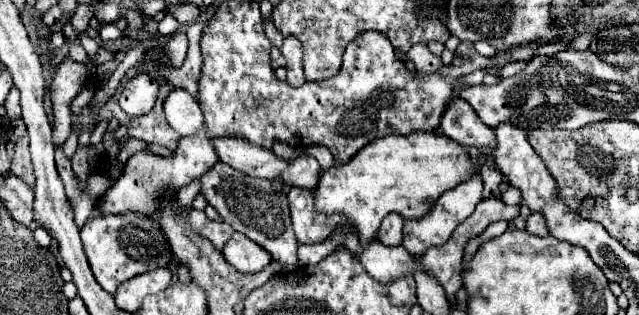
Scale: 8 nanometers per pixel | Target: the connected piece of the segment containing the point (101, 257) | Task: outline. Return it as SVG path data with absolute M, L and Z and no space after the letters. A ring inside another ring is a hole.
M128 212L122 216L96 216L90 218L80 230L84 252L98 284L108 292L116 294L118 286L138 274L152 272L156 268L168 268L174 260L168 240L162 234L160 224L154 218Z

